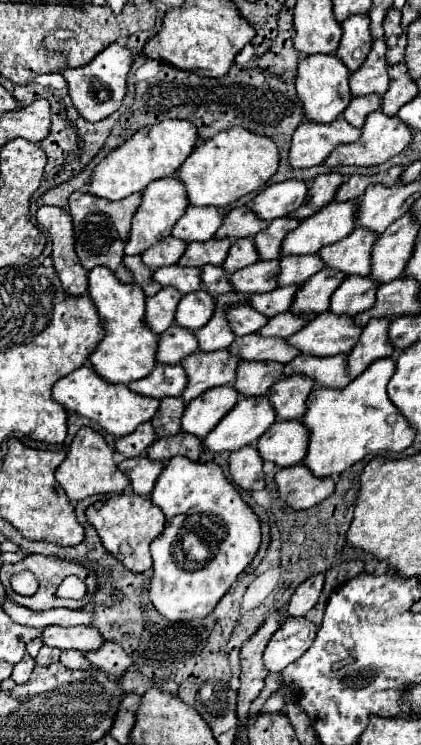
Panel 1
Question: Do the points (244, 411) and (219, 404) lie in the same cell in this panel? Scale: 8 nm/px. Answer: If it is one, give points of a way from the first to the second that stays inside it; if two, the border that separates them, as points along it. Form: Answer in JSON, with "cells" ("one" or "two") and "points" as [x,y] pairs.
{"cells":"two","points":[[203,440],[232,411],[241,396]]}

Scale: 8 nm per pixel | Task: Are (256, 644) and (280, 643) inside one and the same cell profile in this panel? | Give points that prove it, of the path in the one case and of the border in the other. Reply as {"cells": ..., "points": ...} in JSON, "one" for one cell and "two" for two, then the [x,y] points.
{"cells":"two","points":[[269,673],[266,667],[264,667],[263,654],[272,635],[282,625],[286,616]]}

